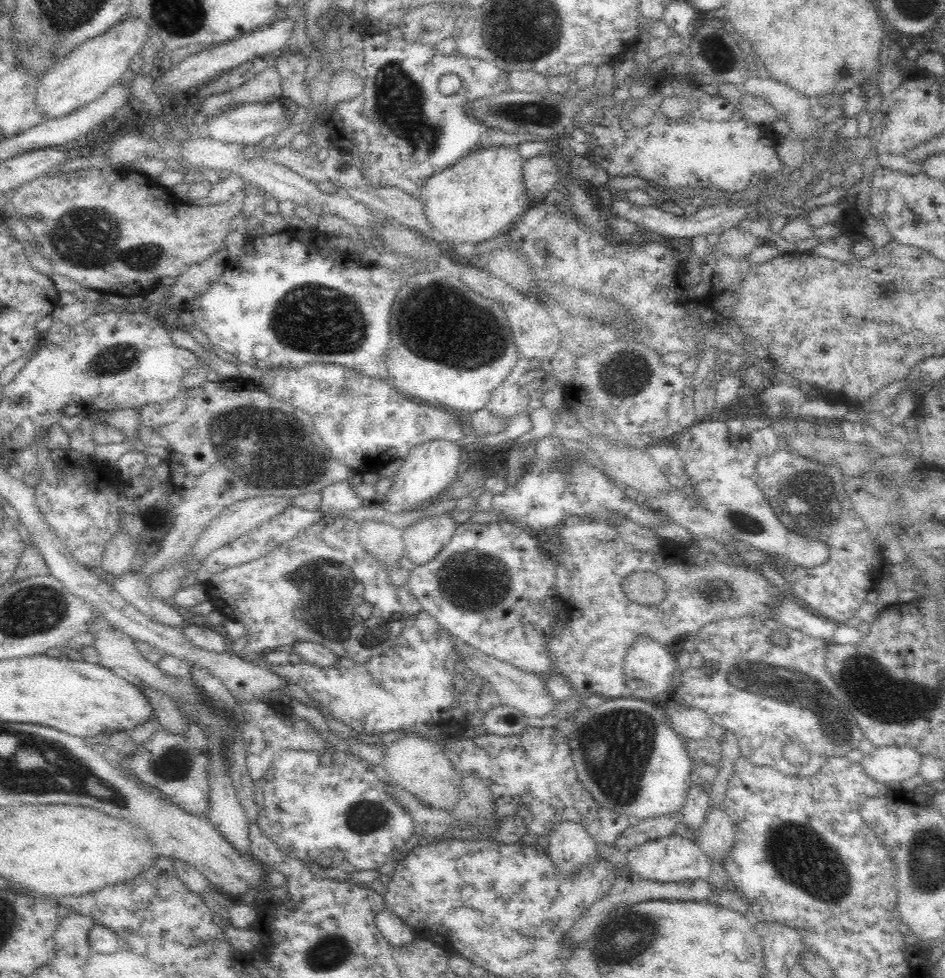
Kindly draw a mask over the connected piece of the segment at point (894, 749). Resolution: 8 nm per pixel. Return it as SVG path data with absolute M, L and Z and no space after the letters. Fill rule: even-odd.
M907 746L875 747L872 752L854 755L864 773L887 788L908 788L918 779L921 754Z

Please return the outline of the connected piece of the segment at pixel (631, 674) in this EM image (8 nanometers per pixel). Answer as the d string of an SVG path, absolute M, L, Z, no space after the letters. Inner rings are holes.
M652 636L637 637L626 652L622 664L627 696L655 703L665 701L672 695L681 664L682 661L675 660L671 655L670 648L654 641Z

